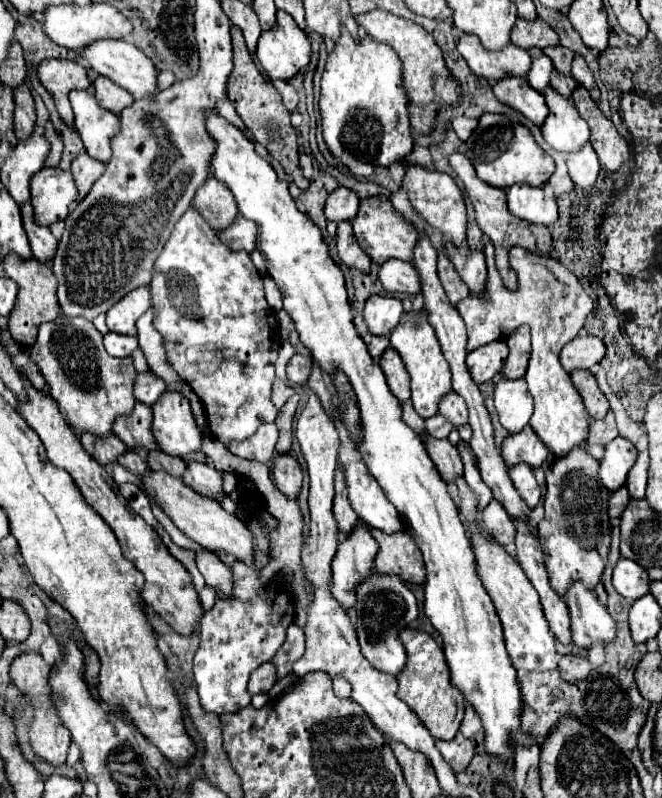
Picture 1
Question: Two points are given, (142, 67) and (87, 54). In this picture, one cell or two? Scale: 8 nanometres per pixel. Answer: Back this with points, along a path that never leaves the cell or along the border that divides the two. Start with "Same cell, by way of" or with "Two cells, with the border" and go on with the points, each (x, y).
Same cell, by way of (142, 71), (122, 67)

